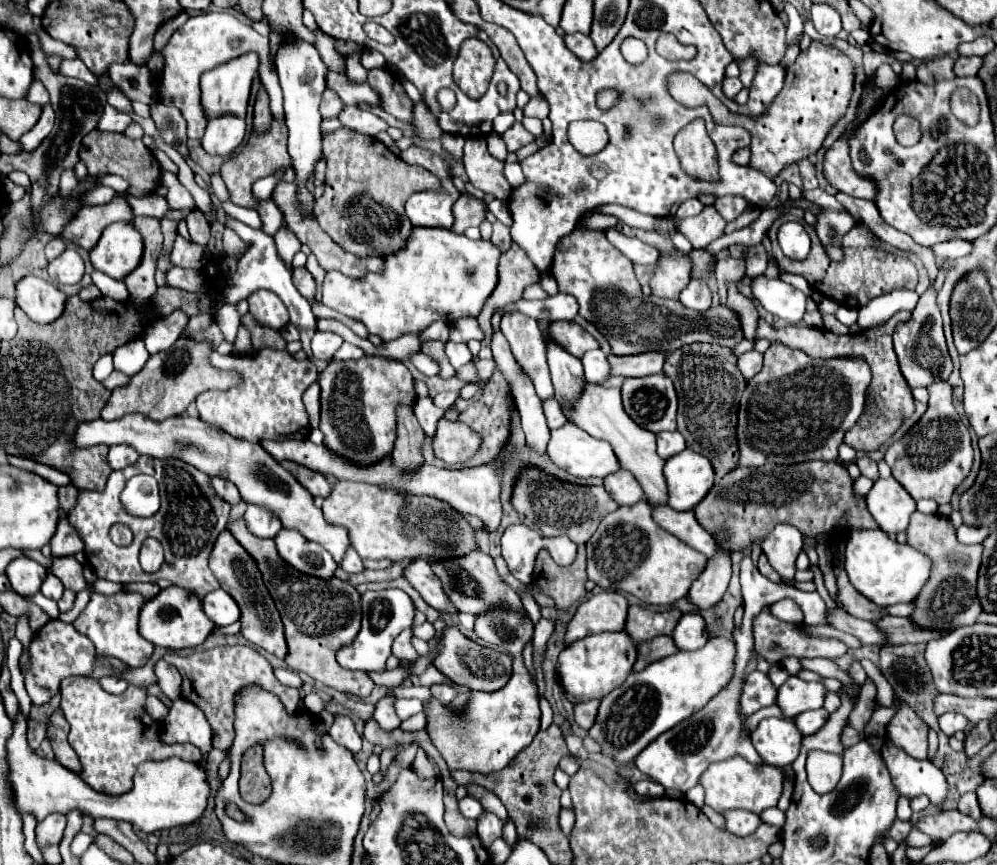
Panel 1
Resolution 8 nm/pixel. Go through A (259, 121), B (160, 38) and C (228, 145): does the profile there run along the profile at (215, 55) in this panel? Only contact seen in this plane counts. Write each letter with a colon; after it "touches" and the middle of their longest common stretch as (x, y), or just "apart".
A: touches (268, 98)
B: touches (174, 32)
C: touches (204, 130)

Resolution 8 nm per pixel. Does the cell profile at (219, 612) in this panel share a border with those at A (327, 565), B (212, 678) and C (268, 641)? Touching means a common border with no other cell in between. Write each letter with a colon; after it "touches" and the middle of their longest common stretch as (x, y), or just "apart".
A: apart
B: apart
C: touches (234, 600)

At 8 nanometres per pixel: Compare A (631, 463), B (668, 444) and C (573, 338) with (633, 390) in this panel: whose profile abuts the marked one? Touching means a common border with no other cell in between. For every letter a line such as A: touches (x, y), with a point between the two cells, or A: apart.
A: touches (630, 416)
B: touches (666, 430)
C: apart

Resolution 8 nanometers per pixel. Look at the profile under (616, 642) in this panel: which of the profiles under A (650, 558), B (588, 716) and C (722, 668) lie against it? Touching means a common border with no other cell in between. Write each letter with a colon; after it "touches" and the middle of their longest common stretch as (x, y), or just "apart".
A: apart
B: touches (587, 700)
C: touches (616, 687)

